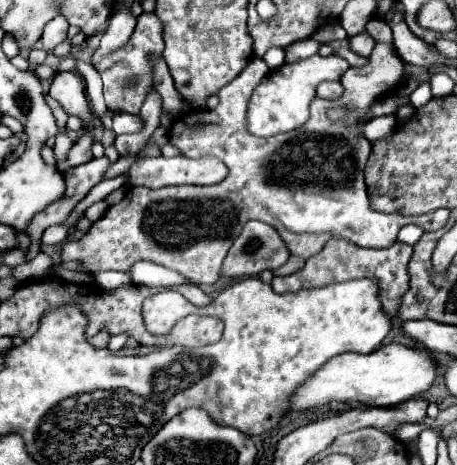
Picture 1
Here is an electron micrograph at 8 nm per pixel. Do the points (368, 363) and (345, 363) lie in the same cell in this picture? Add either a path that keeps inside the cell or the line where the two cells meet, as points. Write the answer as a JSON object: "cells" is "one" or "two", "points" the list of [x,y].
{"cells":"one","points":[[357,365]]}

